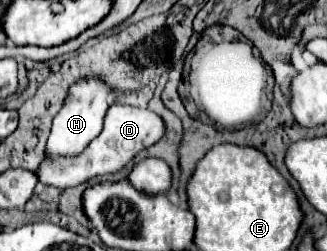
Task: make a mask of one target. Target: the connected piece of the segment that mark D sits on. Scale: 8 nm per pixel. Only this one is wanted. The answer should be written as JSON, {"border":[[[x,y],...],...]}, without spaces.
{"border":[[[112,103],[104,115],[102,131],[98,133],[98,137],[94,141],[90,141],[90,147],[86,147],[82,153],[78,153],[78,157],[44,155],[42,167],[38,167],[38,171],[34,171],[34,175],[44,185],[66,189],[66,187],[80,185],[82,181],[88,181],[88,179],[98,177],[98,175],[116,173],[124,165],[132,163],[136,153],[148,149],[154,141],[158,141],[164,135],[164,131],[166,131],[164,121],[156,113],[152,113],[148,109]]]}

